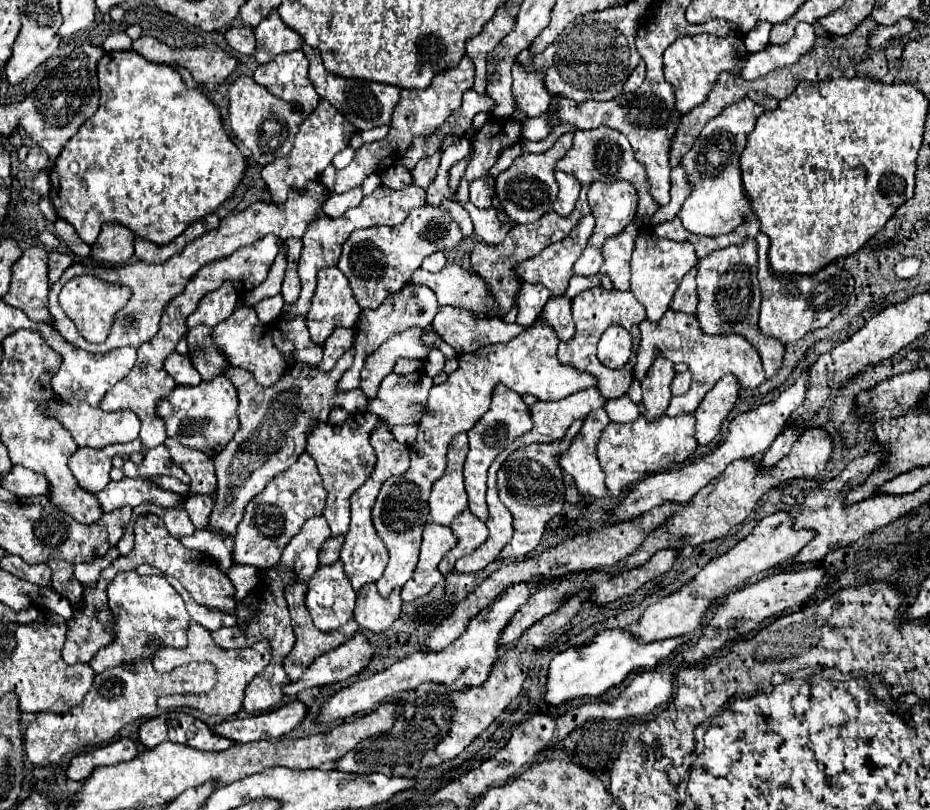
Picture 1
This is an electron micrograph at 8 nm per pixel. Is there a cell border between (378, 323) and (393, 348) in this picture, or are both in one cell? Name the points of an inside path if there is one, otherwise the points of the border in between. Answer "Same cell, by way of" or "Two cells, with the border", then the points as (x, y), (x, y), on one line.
Two cells, with the border (365, 362), (369, 354), (372, 354), (381, 344), (384, 344), (395, 334), (412, 327), (426, 327)

